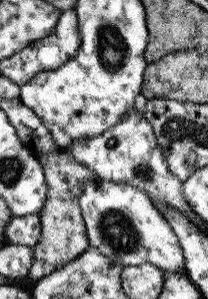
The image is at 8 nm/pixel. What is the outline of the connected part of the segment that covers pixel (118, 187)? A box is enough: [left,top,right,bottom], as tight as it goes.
[80,177,186,274]

